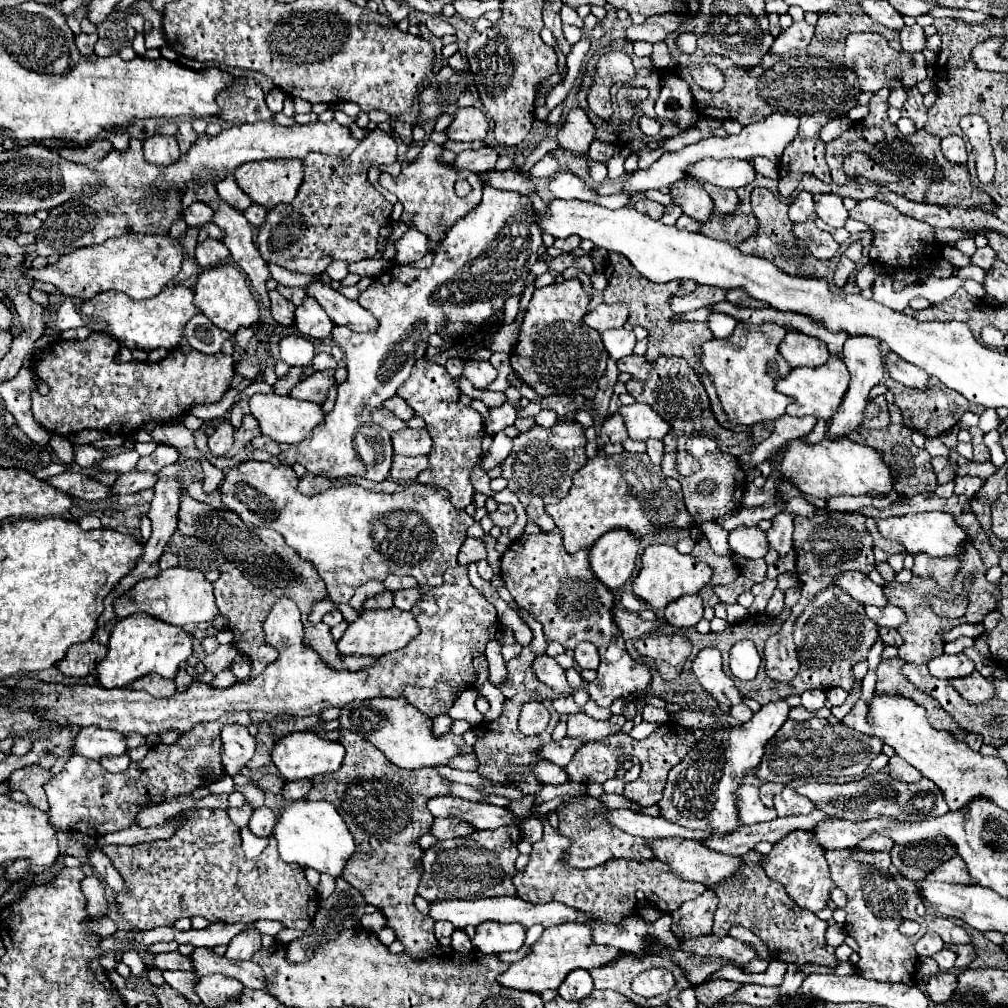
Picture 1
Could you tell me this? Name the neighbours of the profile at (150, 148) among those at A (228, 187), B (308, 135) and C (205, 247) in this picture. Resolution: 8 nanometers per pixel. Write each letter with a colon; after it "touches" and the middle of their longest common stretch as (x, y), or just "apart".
A: apart
B: touches (172, 163)
C: apart

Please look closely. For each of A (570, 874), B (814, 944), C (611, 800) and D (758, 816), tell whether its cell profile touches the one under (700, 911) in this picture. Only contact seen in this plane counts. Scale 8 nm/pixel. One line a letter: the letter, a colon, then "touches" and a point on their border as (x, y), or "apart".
A: touches (689, 900)
B: touches (715, 909)
C: apart
D: apart

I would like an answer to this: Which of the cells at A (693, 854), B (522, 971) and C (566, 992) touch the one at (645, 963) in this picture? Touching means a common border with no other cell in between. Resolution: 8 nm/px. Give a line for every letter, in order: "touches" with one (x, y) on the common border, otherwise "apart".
A: apart
B: touches (607, 964)
C: touches (592, 979)

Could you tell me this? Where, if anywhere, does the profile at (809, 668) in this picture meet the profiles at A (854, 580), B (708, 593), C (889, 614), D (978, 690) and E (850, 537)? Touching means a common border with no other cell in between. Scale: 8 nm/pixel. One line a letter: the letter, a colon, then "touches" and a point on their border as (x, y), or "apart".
A: touches (850, 595)
B: apart
C: touches (870, 618)
D: apart
E: touches (813, 598)

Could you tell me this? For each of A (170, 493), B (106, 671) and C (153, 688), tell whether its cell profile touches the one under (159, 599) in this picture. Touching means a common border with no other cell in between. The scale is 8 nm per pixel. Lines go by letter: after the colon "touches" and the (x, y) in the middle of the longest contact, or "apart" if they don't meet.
A: touches (124, 592)
B: touches (154, 617)
C: apart

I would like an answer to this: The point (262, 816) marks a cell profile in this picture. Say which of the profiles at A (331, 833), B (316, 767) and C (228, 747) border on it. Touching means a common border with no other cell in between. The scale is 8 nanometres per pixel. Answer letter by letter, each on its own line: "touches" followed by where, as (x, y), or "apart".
A: touches (274, 826)
B: apart
C: apart

